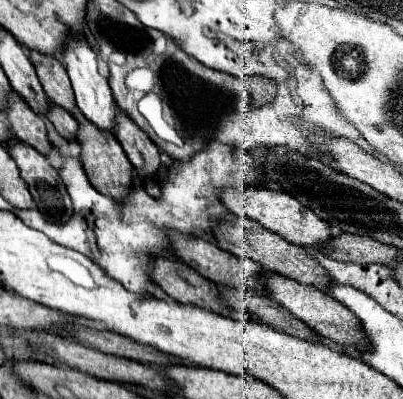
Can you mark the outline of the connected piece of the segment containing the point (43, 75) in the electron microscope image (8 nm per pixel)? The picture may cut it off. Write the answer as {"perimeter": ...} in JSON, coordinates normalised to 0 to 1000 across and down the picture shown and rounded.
{"perimeter":[[[72,125],[72,150],[92,175],[92,190],[112,236],[136,261],[156,266],[166,281],[181,281],[191,266],[186,266],[186,241],[181,241],[161,165],[136,140],[102,135],[92,125]]]}

